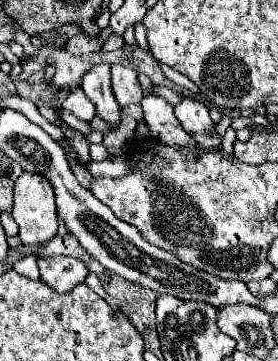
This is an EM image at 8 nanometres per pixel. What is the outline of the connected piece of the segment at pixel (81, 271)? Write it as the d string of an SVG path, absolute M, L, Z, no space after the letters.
M52 256L48 260L38 258L38 266L40 266L40 280L58 294L70 292L76 284L84 282L88 274L86 266L78 258L62 258L62 256Z

